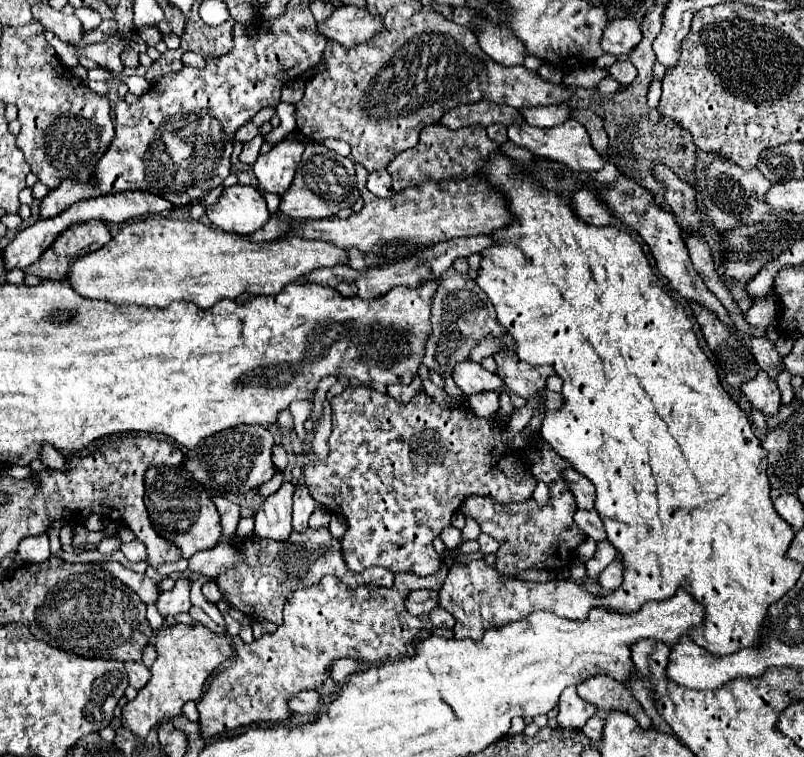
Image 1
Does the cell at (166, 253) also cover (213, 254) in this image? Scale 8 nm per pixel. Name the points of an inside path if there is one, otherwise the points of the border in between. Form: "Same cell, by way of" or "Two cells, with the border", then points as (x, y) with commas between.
Same cell, by way of (189, 258)

